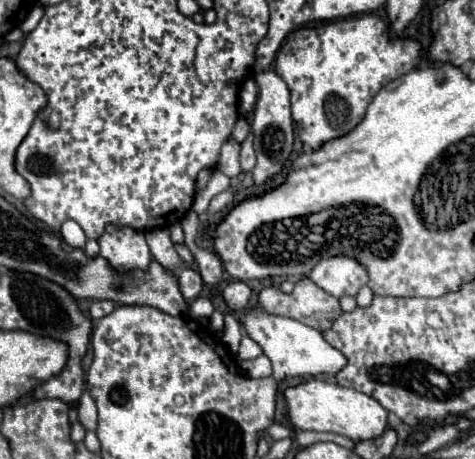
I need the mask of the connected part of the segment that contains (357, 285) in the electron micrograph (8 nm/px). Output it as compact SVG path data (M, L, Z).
M347 255L321 259L309 273L309 279L333 297L357 295L357 291L367 283L369 275L365 265Z

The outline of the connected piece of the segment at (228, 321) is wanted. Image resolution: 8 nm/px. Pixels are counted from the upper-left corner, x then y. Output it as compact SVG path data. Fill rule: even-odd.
M231 313L225 315L225 331L223 331L221 341L235 355L235 351L239 349L239 341L241 341L241 323Z

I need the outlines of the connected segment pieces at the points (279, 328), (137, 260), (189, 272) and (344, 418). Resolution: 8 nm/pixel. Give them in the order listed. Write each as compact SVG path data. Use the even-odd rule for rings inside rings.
M253 307L243 313L243 329L271 359L273 379L279 383L283 379L291 379L297 375L301 377L335 375L335 371L343 369L347 363L345 355L341 351L335 351L335 347L331 347L317 329L303 325L301 321L289 319L289 317L265 313L261 307Z
M107 227L99 245L101 257L117 271L147 271L153 261L145 235L141 231L131 231L129 227Z
M185 267L185 269L177 275L177 281L179 281L179 289L181 289L181 293L183 293L183 297L185 297L187 301L195 299L195 297L201 293L203 279L201 279L201 275L199 275L195 269Z
M309 379L297 387L285 389L283 395L287 401L289 417L297 429L331 431L353 441L367 441L383 435L389 425L389 411L377 399L355 389L339 387L329 379Z

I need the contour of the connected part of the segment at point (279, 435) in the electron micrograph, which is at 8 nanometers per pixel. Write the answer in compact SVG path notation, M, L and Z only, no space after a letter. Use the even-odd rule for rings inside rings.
M273 423L269 429L267 429L267 435L271 437L271 439L285 439L285 437L291 437L293 435L293 431L289 429L289 427L285 427L285 425L281 425L281 423Z

